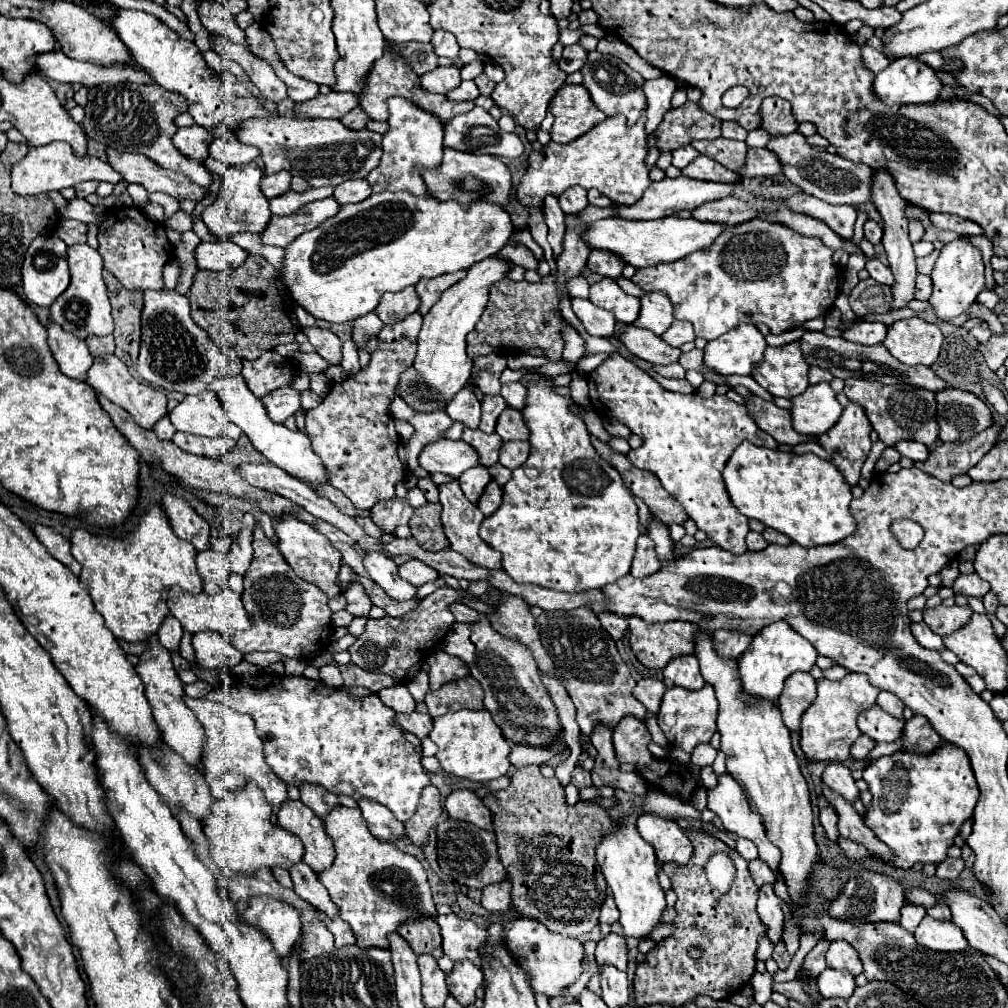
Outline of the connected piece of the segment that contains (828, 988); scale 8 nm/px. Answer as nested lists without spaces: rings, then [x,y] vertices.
[[[825,969],[819,977],[817,977],[817,987],[821,991],[823,997],[841,997],[841,999],[849,999],[853,995],[855,989],[855,979],[851,973],[845,971],[833,971],[833,969]]]

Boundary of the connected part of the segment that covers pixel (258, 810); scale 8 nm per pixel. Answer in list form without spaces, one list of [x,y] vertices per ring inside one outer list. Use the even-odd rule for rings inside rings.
[[[253,781],[243,785],[237,791],[227,793],[221,799],[215,799],[211,813],[203,817],[203,835],[209,841],[211,853],[221,869],[253,873],[259,867],[289,867],[303,857],[301,839],[295,833],[289,833],[277,823],[271,823],[271,807],[265,801],[265,795]]]

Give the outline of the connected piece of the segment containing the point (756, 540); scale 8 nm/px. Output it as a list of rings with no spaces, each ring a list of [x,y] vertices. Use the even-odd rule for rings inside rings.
[[[749,531],[747,533],[747,547],[751,549],[751,551],[761,551],[761,549],[765,549],[769,543],[763,539],[763,535],[761,533],[755,533],[755,531]]]

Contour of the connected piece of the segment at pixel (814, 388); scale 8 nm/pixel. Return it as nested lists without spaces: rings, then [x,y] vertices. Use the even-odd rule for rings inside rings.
[[[829,383],[809,385],[805,393],[791,399],[793,429],[807,437],[819,437],[829,431],[841,417],[843,407],[835,399]]]

